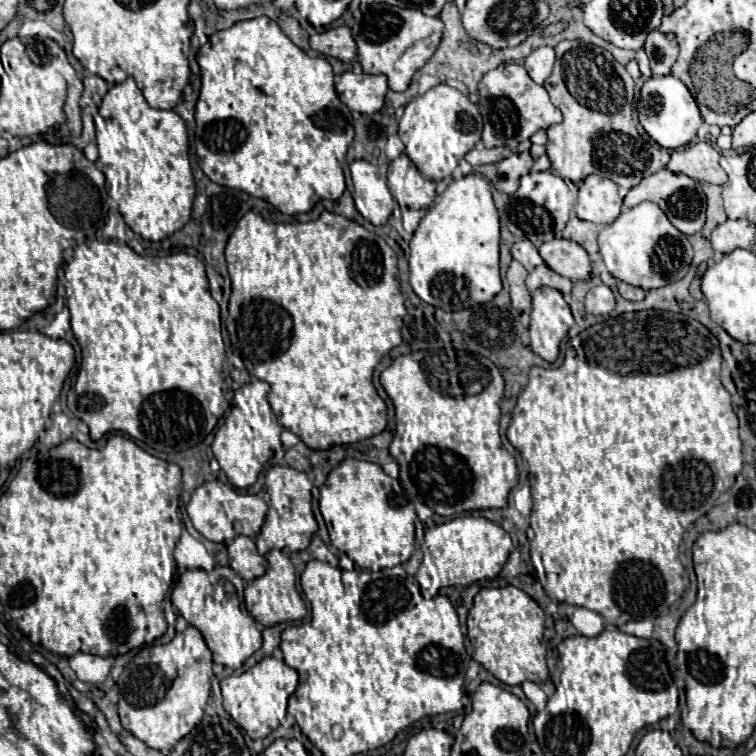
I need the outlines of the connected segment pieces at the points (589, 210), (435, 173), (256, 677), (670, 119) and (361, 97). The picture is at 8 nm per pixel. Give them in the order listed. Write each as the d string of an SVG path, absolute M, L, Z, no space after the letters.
M590 174L580 186L580 198L576 204L576 216L580 220L594 222L598 226L612 224L622 208L618 186L598 174Z
M438 84L422 96L416 96L404 110L400 118L400 140L406 146L408 158L416 164L416 168L430 180L438 182L452 174L450 164L444 164L446 156L454 156L456 160L464 158L468 150L472 150L482 134L482 116L476 104L468 100L460 90Z
M266 656L240 676L228 676L220 682L224 710L252 738L264 738L280 726L280 718L286 716L288 698L294 694L296 686L298 686L298 672L286 666L282 660L276 660L274 656Z
M672 74L648 78L640 90L636 110L640 116L640 124L644 126L648 136L664 148L680 148L688 144L696 136L700 124L704 122L694 96L688 92L686 84Z
M348 70L338 78L336 92L350 110L356 110L360 114L372 114L384 106L388 84L384 76L354 74Z

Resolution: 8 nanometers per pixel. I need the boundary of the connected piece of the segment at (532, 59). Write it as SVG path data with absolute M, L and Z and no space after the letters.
M550 46L536 48L524 62L528 76L536 84L544 84L544 80L552 74L552 66L554 66L554 48L550 48Z

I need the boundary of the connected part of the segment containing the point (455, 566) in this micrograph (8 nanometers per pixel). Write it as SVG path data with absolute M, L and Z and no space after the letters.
M482 516L454 518L450 522L428 528L426 546L434 558L444 586L470 586L480 580L496 578L514 548L508 532Z

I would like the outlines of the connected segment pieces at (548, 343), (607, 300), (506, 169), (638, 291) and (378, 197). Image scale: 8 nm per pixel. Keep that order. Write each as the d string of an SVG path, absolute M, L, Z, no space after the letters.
M538 288L532 292L530 314L530 348L546 362L554 362L560 354L560 340L574 324L570 306L554 288Z
M598 284L586 294L586 312L592 316L608 314L614 310L614 294L608 286Z
M522 152L522 154L512 154L510 158L498 162L498 182L496 182L496 190L504 192L504 194L512 194L516 192L516 188L520 186L520 178L524 174L530 172L534 160L530 156L530 152Z
M618 282L618 292L622 298L626 300L644 300L646 292L642 288L636 288L636 286L630 286L626 282Z
M356 160L350 164L350 172L354 185L352 197L358 212L374 226L386 224L394 208L394 198L380 178L378 168L366 160Z

